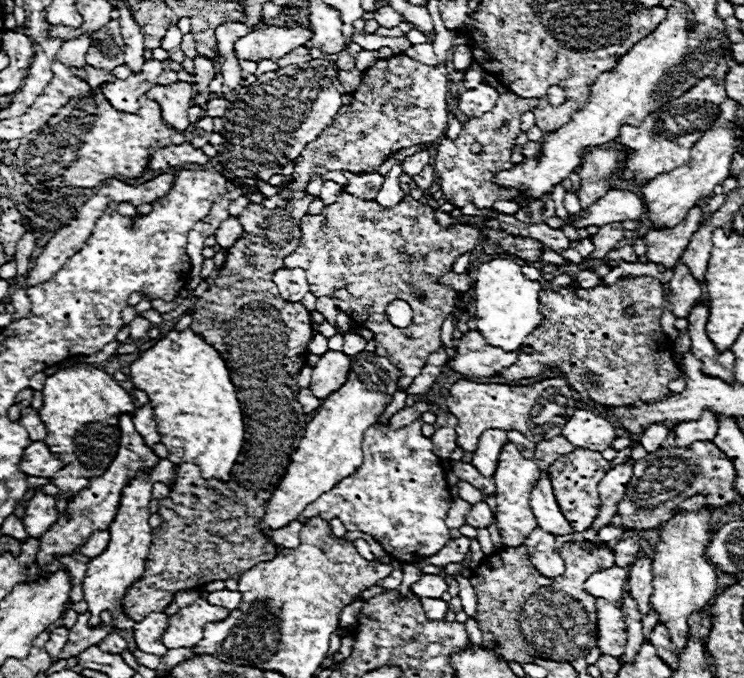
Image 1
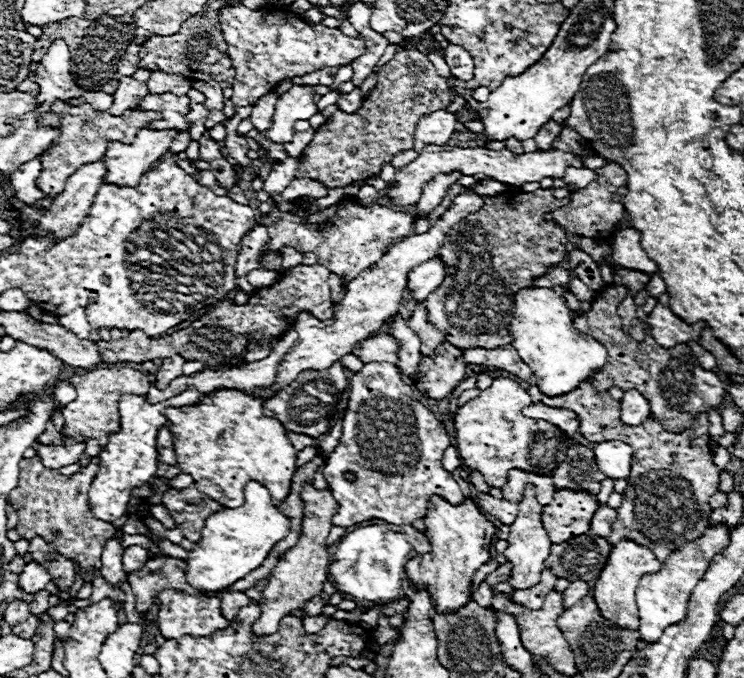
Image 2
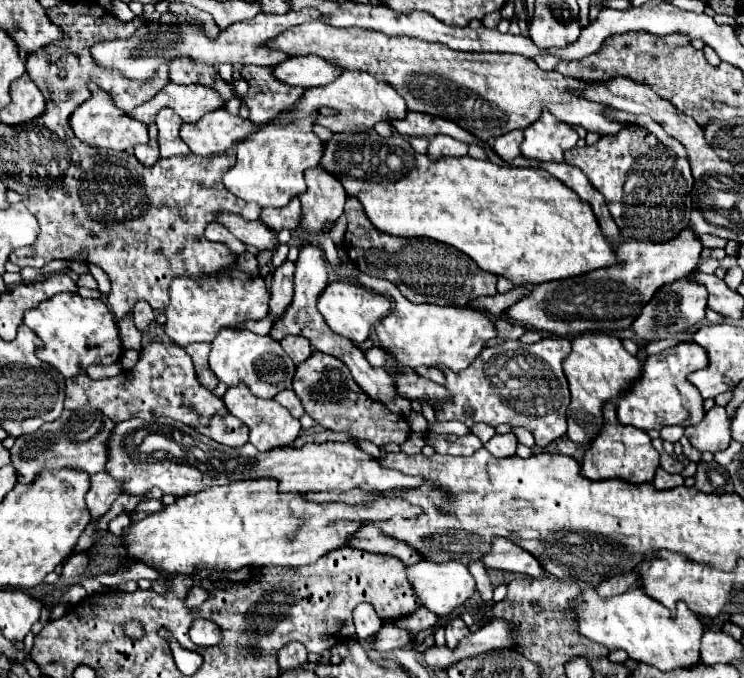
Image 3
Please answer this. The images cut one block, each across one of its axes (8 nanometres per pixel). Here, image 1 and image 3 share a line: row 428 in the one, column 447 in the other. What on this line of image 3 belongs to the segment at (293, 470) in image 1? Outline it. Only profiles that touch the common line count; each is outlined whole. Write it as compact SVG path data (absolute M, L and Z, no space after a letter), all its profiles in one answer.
M356 272L354 280L370 290L380 290L382 294L394 298L396 306L376 326L376 334L380 344L388 348L392 352L392 358L402 366L414 368L414 366L444 364L454 372L460 372L472 364L472 360L480 354L480 350L486 346L488 340L498 336L494 322L484 312L474 310L470 306L454 308L454 306L436 306L436 304L412 304L384 278L372 278L368 274Z

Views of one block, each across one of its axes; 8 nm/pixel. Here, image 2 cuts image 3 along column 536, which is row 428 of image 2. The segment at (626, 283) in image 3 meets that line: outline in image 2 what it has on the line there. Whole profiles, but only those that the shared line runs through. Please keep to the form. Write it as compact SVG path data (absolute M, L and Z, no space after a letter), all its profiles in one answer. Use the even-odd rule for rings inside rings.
M334 362L328 370L304 370L292 386L280 390L276 398L264 400L264 414L282 422L288 432L306 434L318 438L330 430L332 410L336 408L336 396L342 394L348 386L348 374L340 362ZM312 386L312 388L310 388Z

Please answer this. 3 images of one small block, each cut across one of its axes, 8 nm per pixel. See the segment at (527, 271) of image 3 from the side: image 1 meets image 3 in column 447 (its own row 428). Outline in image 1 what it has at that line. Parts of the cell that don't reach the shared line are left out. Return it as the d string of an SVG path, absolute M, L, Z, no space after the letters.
M170 330L164 338L160 338L150 350L142 352L142 356L130 364L130 380L134 386L148 394L156 426L160 430L162 444L170 452L170 460L176 464L192 462L198 464L204 478L216 478L222 482L230 480L230 470L236 464L236 458L244 444L244 418L240 410L240 402L236 398L236 388L230 380L230 372L220 354L200 338L194 330Z

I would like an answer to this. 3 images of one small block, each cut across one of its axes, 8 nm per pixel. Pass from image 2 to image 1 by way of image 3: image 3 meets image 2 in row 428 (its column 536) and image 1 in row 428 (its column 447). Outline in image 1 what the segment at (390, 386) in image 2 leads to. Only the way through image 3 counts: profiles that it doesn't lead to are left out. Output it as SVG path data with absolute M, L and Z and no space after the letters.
M420 420L400 430L370 426L362 440L362 466L312 502L312 506L304 510L304 518L340 518L348 530L360 530L374 536L390 558L398 562L412 564L434 556L446 546L444 520L454 496L450 494L450 486L444 478L442 462L432 452L432 440L422 436L420 426Z

